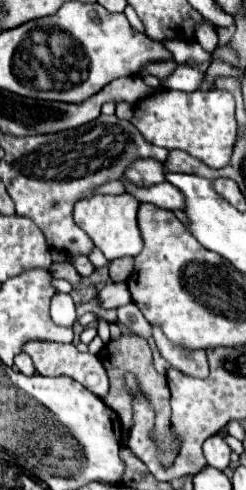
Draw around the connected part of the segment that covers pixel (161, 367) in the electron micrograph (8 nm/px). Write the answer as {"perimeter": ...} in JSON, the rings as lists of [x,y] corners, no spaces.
{"perimeter":[[[152,338],[148,339],[148,343],[150,344],[152,349],[154,366],[160,374],[165,375],[167,370],[169,369],[169,365],[167,361],[160,355],[156,344],[153,341],[154,340]]]}

